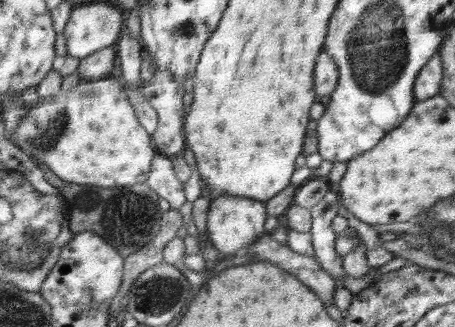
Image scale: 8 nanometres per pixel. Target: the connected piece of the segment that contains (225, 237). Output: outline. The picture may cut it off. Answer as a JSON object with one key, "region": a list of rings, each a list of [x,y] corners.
{"region":[[[218,195],[209,205],[207,234],[212,244],[226,257],[246,250],[264,234],[264,222],[268,218],[264,204],[258,199],[234,195]]]}

